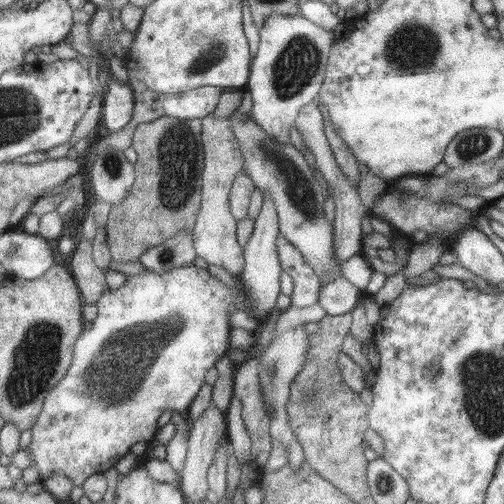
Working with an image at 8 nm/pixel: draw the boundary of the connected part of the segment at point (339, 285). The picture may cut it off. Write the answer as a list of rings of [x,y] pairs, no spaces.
[[[341,275],[321,288],[317,302],[327,315],[339,315],[353,311],[364,295],[365,292]]]

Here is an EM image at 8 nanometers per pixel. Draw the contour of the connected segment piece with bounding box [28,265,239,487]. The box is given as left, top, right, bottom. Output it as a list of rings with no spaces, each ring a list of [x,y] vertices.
[[[190,265],[184,268],[174,268],[168,272],[152,272],[145,270],[141,274],[130,275],[123,286],[116,290],[106,291],[94,304],[97,317],[92,323],[91,329],[83,329],[80,338],[76,340],[76,348],[74,348],[74,362],[67,370],[62,380],[53,388],[44,401],[41,413],[31,428],[32,440],[28,447],[29,453],[32,455],[32,462],[40,472],[41,479],[50,478],[52,474],[64,474],[66,478],[72,480],[73,486],[83,487],[88,476],[98,473],[104,473],[114,467],[120,459],[123,458],[130,448],[136,442],[149,442],[155,435],[157,430],[157,419],[165,410],[185,411],[192,401],[196,398],[202,385],[205,383],[204,376],[206,372],[215,366],[230,349],[230,313],[231,308],[239,310],[239,306],[235,301],[235,293],[233,289],[214,277],[207,268],[198,268],[198,266]]]

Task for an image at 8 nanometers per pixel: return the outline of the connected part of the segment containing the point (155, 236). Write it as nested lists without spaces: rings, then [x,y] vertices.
[[[162,116],[152,122],[138,124],[134,132],[132,148],[137,152],[135,181],[126,198],[111,206],[106,232],[112,260],[123,264],[137,262],[139,256],[154,245],[169,239],[180,231],[192,233],[201,209],[205,148],[202,144],[202,122],[200,119],[180,120]]]

